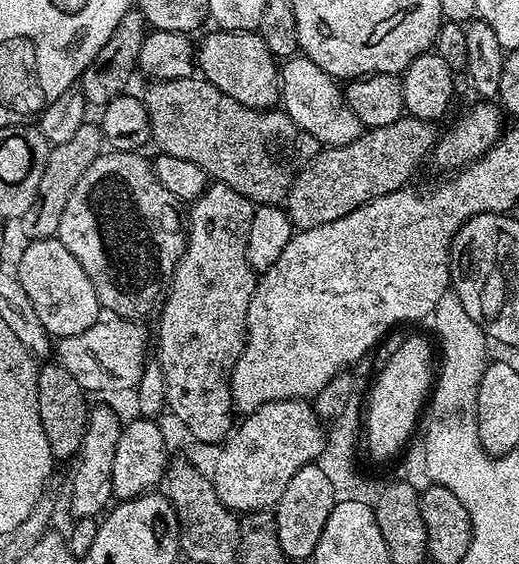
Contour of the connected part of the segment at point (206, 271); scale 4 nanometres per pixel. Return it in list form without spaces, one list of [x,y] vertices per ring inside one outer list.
[[[214,182],[207,185],[206,191],[198,197],[189,207],[188,229],[186,230],[186,250],[178,261],[178,267],[174,270],[174,279],[170,282],[170,291],[166,294],[166,302],[157,315],[158,321],[158,353],[156,359],[162,365],[163,380],[166,381],[165,405],[186,425],[186,430],[198,442],[221,443],[231,433],[236,422],[236,411],[232,392],[230,391],[230,374],[234,366],[240,360],[240,356],[246,347],[246,321],[248,320],[248,304],[252,304],[252,296],[256,285],[256,271],[248,264],[248,228],[252,224],[252,216],[256,209],[255,203],[250,202],[240,192],[228,188],[223,182]]]

